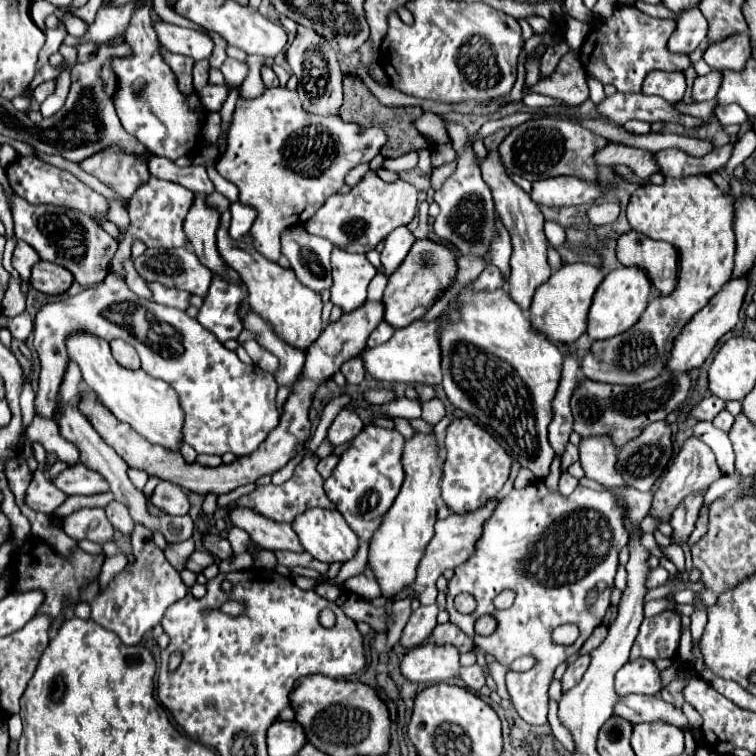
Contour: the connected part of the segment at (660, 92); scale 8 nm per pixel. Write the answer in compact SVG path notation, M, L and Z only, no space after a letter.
M656 71L656 73L648 73L648 77L642 83L644 95L658 95L658 97L666 99L668 103L682 101L684 91L686 91L686 83L684 83L682 73Z

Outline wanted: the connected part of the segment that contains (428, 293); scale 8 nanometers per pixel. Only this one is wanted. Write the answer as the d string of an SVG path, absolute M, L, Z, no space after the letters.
M420 239L412 245L406 259L400 263L400 267L388 277L388 287L384 291L382 303L386 307L384 321L388 321L392 327L400 329L410 325L416 319L422 319L426 311L438 301L438 297L448 289L458 273L458 259L452 249L446 245L432 241L432 239Z

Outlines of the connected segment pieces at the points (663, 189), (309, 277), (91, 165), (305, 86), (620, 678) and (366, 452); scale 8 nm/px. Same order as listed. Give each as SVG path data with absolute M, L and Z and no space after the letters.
M666 177L662 185L638 187L630 197L628 223L634 231L644 233L650 239L666 239L678 249L680 277L676 289L666 297L656 297L648 303L646 311L634 327L628 331L604 339L592 341L590 351L582 359L582 373L600 383L616 385L640 385L658 377L668 363L668 343L672 331L680 329L698 313L710 297L732 277L736 241L732 229L732 197L724 195L710 177Z
M304 227L284 229L282 253L288 257L296 277L312 291L328 289L330 277L330 251L332 243L324 237L310 235Z
M108 145L100 153L94 153L80 161L80 167L98 177L104 185L114 189L124 199L130 199L132 193L150 179L148 161L144 155L128 153L118 145Z
M298 27L298 35L288 47L286 59L290 69L298 77L298 97L302 107L306 107L314 115L338 115L338 109L342 105L342 73L336 49L332 49L332 45L328 45L328 41L324 41L322 37L316 37L312 29Z
M634 661L626 663L616 673L616 693L618 695L658 695L664 689L660 671L652 661Z
M376 425L364 427L362 433L354 437L352 445L342 453L332 475L324 481L324 491L328 499L336 505L336 509L342 513L342 517L360 537L360 541L370 541L372 533L380 527L384 513L392 507L402 487L402 447L404 439L396 429L388 431Z

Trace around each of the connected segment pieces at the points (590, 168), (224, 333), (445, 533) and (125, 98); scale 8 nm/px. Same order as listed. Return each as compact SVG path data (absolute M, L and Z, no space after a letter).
M540 117L514 127L500 143L500 157L510 173L528 177L528 181L540 181L544 177L556 177L556 175L596 179L598 173L592 155L596 149L604 147L606 143L608 141L604 137L592 133L580 123L572 123L568 119L556 119L556 117Z
M212 273L212 285L200 309L198 321L222 343L228 339L236 339L244 327L236 313L238 303L244 301L244 297L248 297L248 289L244 283L230 283L220 273Z
M498 499L490 501L484 509L478 509L476 513L470 513L468 517L450 515L448 519L436 523L436 535L432 537L432 541L430 541L430 545L428 545L428 549L426 549L420 565L418 565L416 585L412 585L412 589L418 595L422 605L436 603L436 579L444 573L444 569L456 569L462 563L466 563L472 557L472 553L476 553L476 543L482 537L484 523L492 517L496 505L498 505Z
M152 5L140 7L124 31L124 41L134 47L132 57L116 57L112 61L114 73L118 77L122 93L116 93L116 113L122 121L122 127L134 135L142 145L152 149L152 153L166 157L170 161L176 161L178 157L192 151L192 147L198 143L198 133L202 127L202 107L198 111L190 111L186 107L184 95L176 89L176 79L172 77L172 71L164 65L162 57L158 55L158 37L150 21Z

